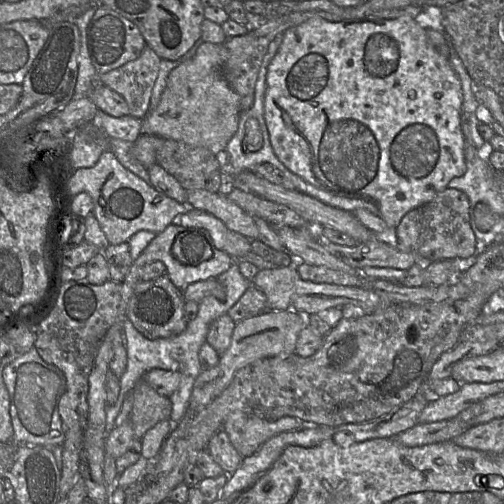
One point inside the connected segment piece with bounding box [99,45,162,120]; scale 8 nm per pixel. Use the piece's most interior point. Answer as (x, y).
(134, 81)

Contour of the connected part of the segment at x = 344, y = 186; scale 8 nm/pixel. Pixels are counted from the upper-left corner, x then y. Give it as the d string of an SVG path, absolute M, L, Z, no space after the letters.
M368 16L340 21L312 18L284 32L283 41L268 66L264 118L272 149L288 170L317 188L375 204L379 209L380 216L390 228L394 229L409 211L432 201L439 192L448 187L453 178L465 174L462 103L461 82L451 67L449 59L435 50L427 39L426 28L416 19L409 16L395 19L379 19L375 16Z

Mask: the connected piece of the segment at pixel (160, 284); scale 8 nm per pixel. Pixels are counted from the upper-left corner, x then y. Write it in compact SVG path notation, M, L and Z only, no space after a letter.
M167 274L149 281L140 280L129 299L127 318L148 339L173 337L182 333L187 326L184 303L182 290L171 282Z

